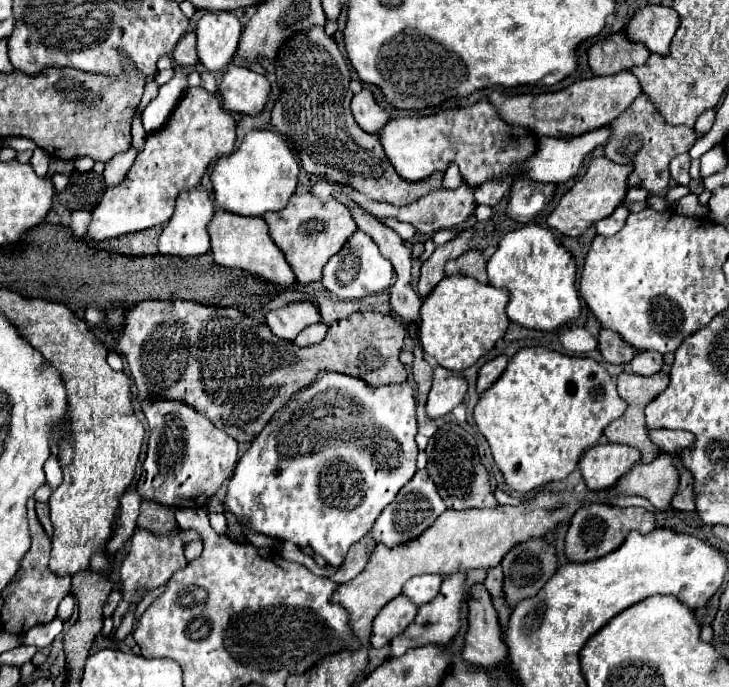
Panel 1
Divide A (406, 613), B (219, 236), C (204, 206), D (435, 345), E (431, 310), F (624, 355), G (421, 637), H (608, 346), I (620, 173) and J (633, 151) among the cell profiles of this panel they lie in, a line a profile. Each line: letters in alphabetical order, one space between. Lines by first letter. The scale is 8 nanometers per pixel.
A
B
C
D E
F H
G
I
J

